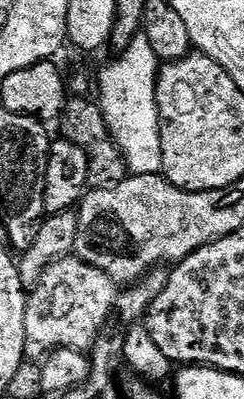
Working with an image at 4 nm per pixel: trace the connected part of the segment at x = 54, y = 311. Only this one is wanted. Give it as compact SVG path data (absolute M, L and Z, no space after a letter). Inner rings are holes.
M76 256L61 257L44 271L37 285L29 290L24 315L26 361L41 362L60 348L89 351L94 340L114 313L119 286L104 271L84 263Z

